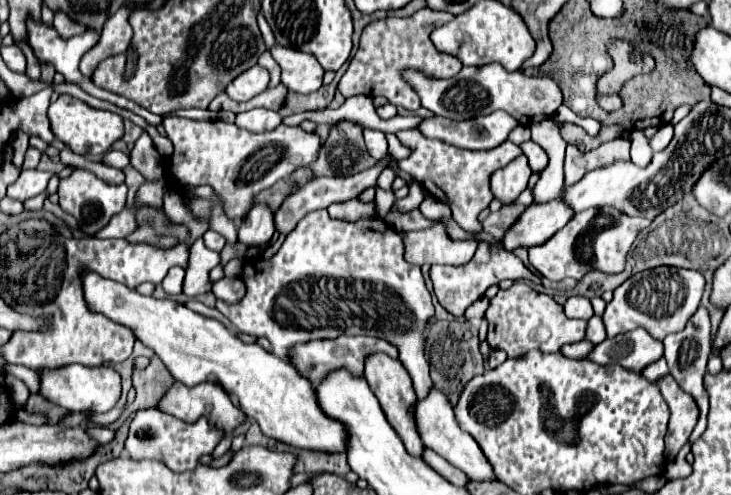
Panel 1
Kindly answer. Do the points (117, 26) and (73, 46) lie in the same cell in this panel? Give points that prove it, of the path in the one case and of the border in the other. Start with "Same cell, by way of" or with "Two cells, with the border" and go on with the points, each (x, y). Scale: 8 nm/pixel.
Two cells, with the border (91, 78), (85, 76), (80, 71), (79, 64), (82, 60), (82, 57), (87, 52), (89, 52), (89, 50), (100, 40), (99, 31)

